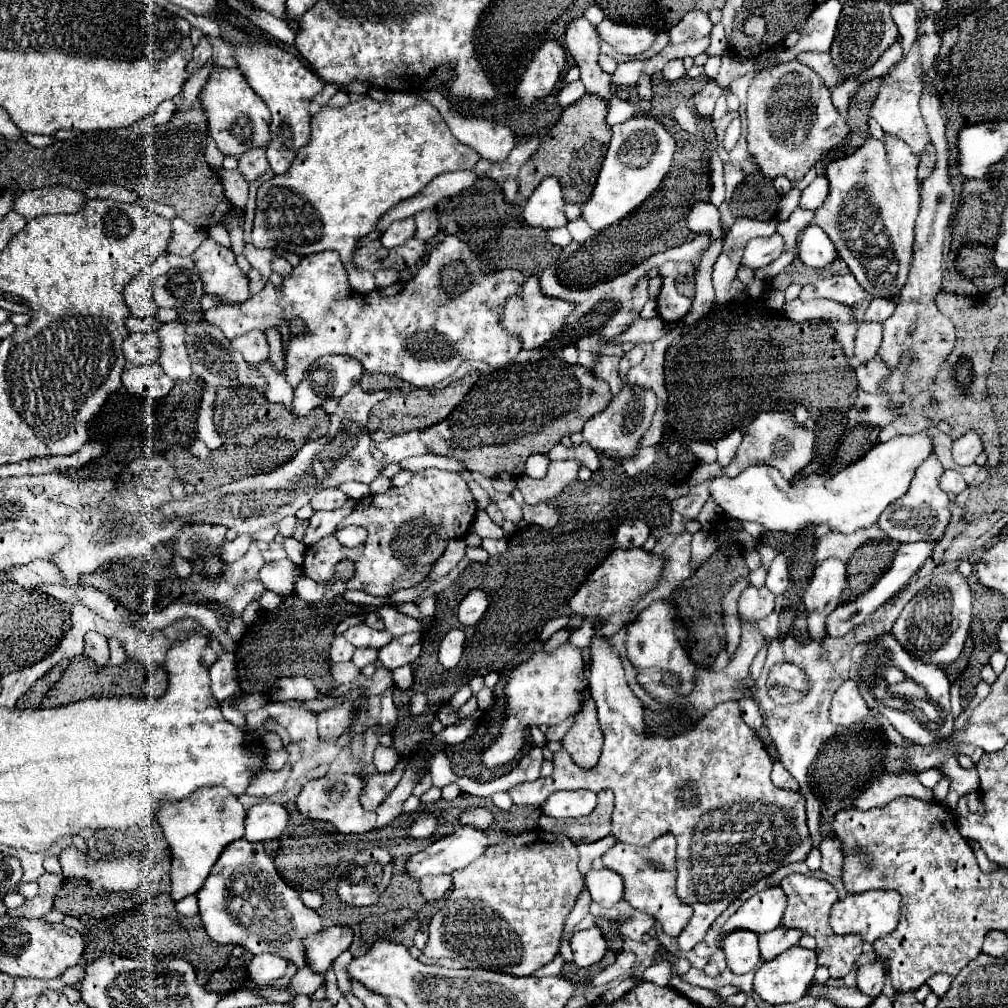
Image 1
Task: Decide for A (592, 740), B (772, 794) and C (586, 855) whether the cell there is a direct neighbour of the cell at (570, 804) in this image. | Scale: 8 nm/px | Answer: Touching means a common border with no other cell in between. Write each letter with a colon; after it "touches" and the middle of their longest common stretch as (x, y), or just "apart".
A: apart
B: touches (567, 789)
C: apart

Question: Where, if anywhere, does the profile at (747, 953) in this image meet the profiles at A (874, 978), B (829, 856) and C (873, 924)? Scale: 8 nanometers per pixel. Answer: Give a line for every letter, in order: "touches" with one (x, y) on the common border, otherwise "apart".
A: apart
B: apart
C: apart

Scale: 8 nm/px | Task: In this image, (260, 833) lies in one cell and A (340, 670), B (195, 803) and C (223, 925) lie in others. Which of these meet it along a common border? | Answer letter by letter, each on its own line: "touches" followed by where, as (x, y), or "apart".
A: apart
B: touches (243, 824)
C: touches (251, 843)

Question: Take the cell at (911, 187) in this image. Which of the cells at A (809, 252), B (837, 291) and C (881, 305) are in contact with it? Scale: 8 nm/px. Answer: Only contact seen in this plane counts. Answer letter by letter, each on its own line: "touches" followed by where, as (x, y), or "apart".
A: touches (827, 236)
B: touches (860, 284)
C: touches (885, 296)

